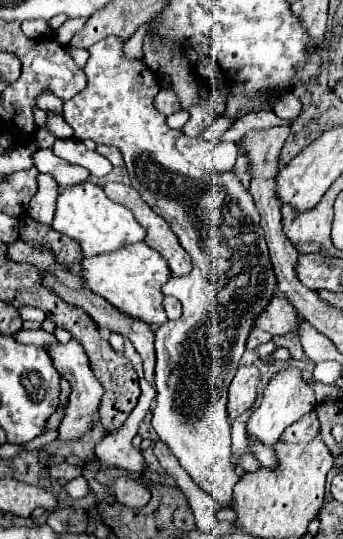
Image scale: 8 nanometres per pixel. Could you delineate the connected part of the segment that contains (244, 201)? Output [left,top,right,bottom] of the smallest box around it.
[63,38,277,508]

